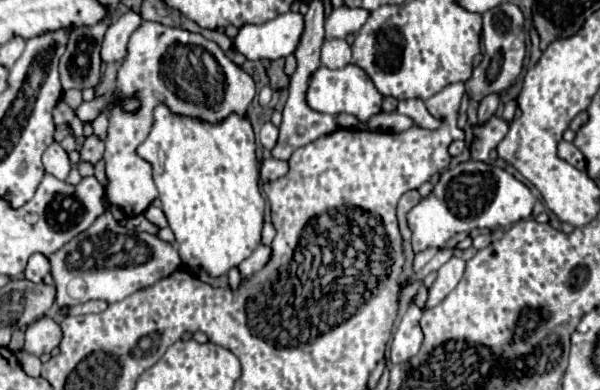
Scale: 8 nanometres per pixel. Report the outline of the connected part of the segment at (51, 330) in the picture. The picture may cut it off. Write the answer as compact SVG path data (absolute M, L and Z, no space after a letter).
M40 317L26 329L24 351L40 357L44 353L50 353L54 347L58 347L60 339L62 339L62 331L58 323L54 323L50 317Z

